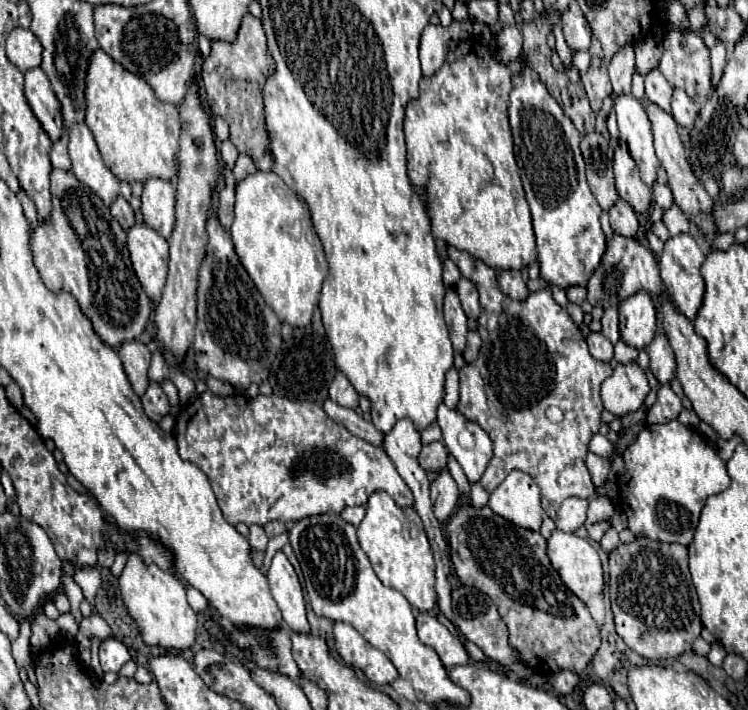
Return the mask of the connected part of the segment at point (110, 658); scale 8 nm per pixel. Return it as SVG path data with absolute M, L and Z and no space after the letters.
M105 639L99 645L99 659L103 671L107 673L107 671L119 671L131 659L131 655L119 639Z

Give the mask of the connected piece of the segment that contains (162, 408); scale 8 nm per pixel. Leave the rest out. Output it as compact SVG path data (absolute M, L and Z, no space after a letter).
M155 381L149 383L145 395L141 397L141 403L143 403L145 415L155 423L159 423L169 413L169 401L167 401L161 385Z

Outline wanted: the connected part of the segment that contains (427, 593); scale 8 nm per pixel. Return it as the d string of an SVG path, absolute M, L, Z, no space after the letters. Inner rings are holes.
M383 491L373 493L367 503L367 513L361 525L357 527L357 537L361 549L373 565L373 571L387 587L401 591L407 597L407 601L419 611L431 611L435 607L437 593L433 551L429 547L421 519L417 517L417 511L413 507L401 509L399 505L395 505L391 495Z

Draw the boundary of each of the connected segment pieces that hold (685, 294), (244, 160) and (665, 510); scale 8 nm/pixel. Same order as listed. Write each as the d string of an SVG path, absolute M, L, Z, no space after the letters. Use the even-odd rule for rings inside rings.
M683 233L683 235L677 235L677 237L669 237L665 241L665 249L663 249L661 259L659 259L661 279L665 283L667 295L675 303L675 307L689 321L695 319L695 315L697 315L697 311L701 307L701 301L703 301L703 293L705 293L705 283L703 283L703 277L701 277L703 261L705 261L705 255L703 255L701 247L697 245L697 241L689 233Z
M241 153L241 155L237 157L237 163L235 163L235 167L233 167L233 173L235 173L235 179L239 181L239 179L251 175L251 173L257 173L257 167L255 167L255 163L253 163L253 159L251 159L249 155Z
M677 419L669 423L647 423L635 437L633 443L623 451L625 469L619 473L619 493L623 501L623 511L627 515L627 527L635 537L647 537L665 543L681 543L689 545L693 541L699 513L705 505L705 499L725 491L731 483L727 475L725 461L715 453L715 449L705 443L697 429L691 429Z

